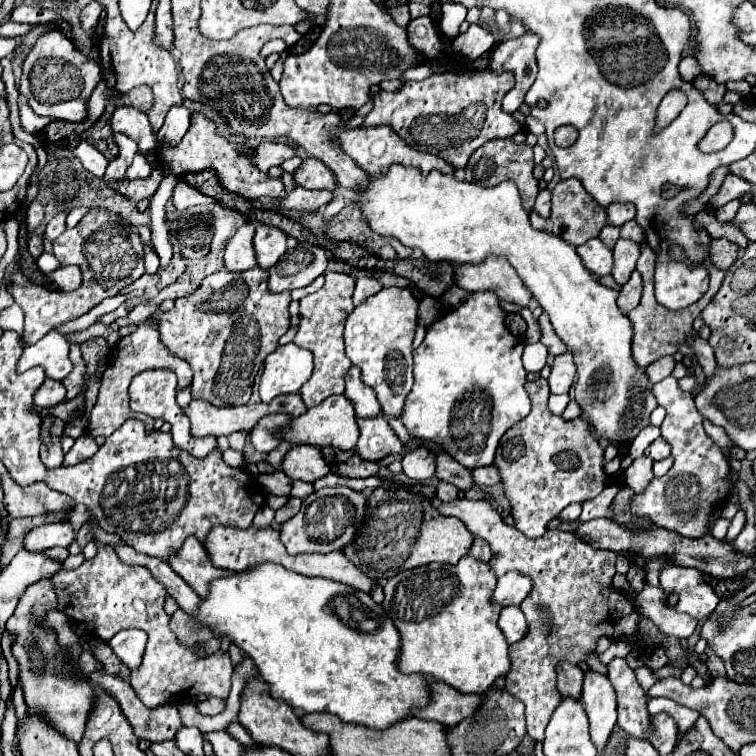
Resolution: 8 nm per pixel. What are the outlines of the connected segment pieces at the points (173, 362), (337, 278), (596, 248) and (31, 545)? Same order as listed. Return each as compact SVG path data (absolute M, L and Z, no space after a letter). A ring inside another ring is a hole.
M146 319L138 325L138 329L128 335L128 337L122 337L116 347L112 349L112 355L110 355L110 361L108 361L108 369L104 371L102 375L102 387L100 387L100 393L98 393L98 403L90 409L88 413L88 433L92 433L92 437L110 437L124 421L128 419L138 419L138 421L144 421L144 427L146 431L150 431L150 419L146 415L138 415L138 413L132 413L128 409L128 385L130 381L134 379L136 373L142 373L146 369L172 369L178 377L178 387L188 387L191 385L193 378L193 371L190 369L190 365L183 359L176 358L176 355L172 355L162 343L160 343L160 335L158 331L154 329L156 325Z
M326 273L326 283L320 291L304 297L300 301L300 327L294 337L298 347L304 347L314 353L314 373L302 385L300 395L308 407L318 405L330 395L344 393L344 373L350 369L350 359L344 355L344 321L352 313L352 291L354 279L346 273Z
M590 239L586 241L584 245L576 247L576 253L580 255L584 267L596 275L596 277L602 277L602 275L608 275L612 271L612 265L614 265L614 257L612 257L612 251L600 241L600 239Z
M70 521L40 525L40 527L34 527L32 533L26 533L24 549L44 551L50 547L70 547L72 539L74 539L74 531Z

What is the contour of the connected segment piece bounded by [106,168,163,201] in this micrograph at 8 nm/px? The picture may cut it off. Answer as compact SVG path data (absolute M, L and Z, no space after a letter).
M153 168L150 177L146 179L123 179L122 181L106 181L106 183L110 183L110 187L120 191L124 197L130 197L132 201L140 201L140 199L150 199L154 195L154 191L158 189L162 179L162 170Z

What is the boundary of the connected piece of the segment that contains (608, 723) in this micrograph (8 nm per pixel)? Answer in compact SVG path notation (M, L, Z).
M588 671L584 677L582 703L590 719L590 737L598 753L602 753L616 725L616 693L608 677Z

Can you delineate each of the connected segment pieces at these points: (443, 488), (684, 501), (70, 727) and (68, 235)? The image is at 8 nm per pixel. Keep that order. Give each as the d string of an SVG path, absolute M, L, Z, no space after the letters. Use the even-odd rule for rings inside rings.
M442 481L436 487L436 497L442 499L442 503L450 503L450 501L458 499L458 493L460 493L460 489L454 489L454 485L448 485Z
M670 375L664 381L652 385L658 405L666 409L666 419L662 423L662 437L672 447L674 465L664 477L654 477L646 491L632 495L634 517L646 517L654 525L676 531L684 537L700 539L708 535L708 519L714 509L722 507L730 493L732 485L728 481L730 463L722 449L706 435L702 427L702 415L698 413L690 393L678 389L678 381Z
M38 581L30 585L20 599L14 615L6 621L6 631L16 637L12 645L12 655L20 667L20 681L26 695L28 711L44 713L44 717L72 741L80 741L86 717L90 717L90 705L94 705L94 697L98 695L88 681L74 677L72 673L60 673L58 669L58 639L52 629L42 629L42 619L48 609L56 609L56 593L52 581Z
M92 209L74 229L66 229L58 239L54 239L54 257L60 265L78 265L82 269L82 285L78 289L61 293L31 281L25 285L6 285L6 291L24 311L26 319L22 339L30 345L40 341L54 327L88 313L106 297L118 295L124 287L144 275L144 251L138 231L118 215L104 209Z

